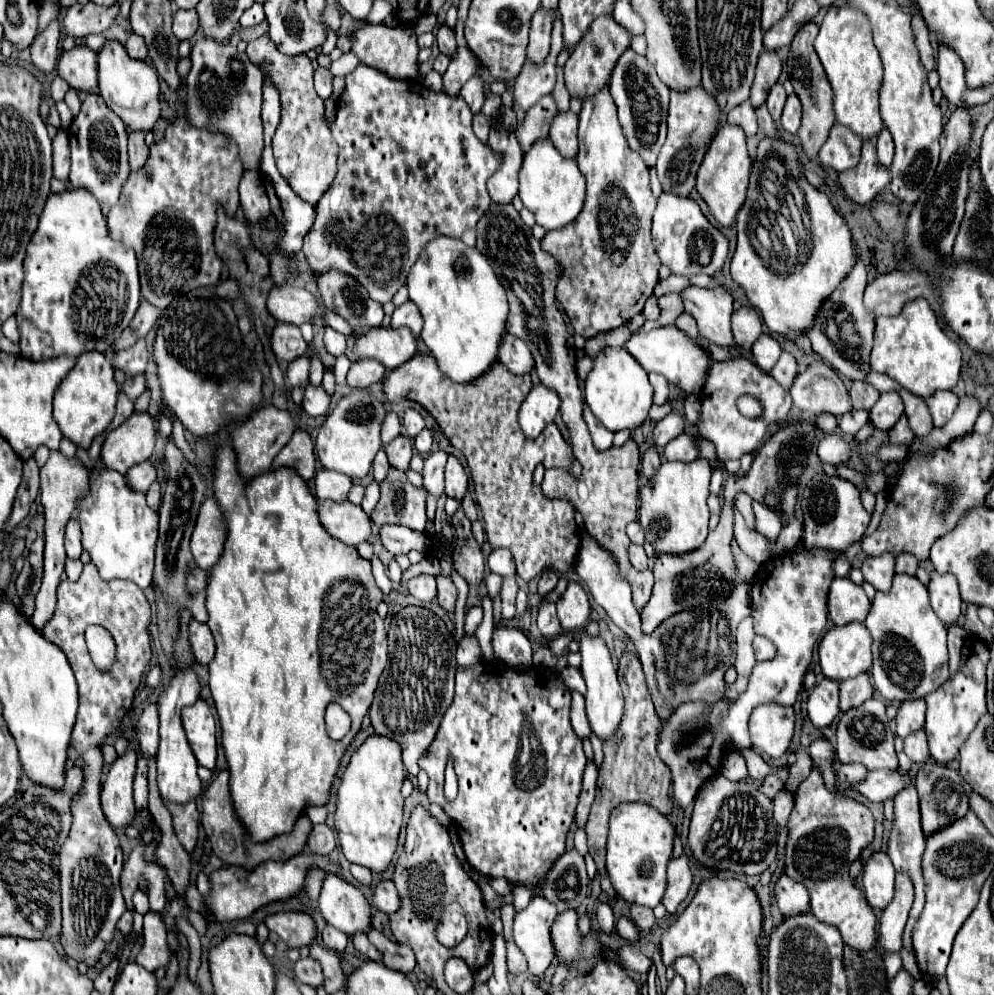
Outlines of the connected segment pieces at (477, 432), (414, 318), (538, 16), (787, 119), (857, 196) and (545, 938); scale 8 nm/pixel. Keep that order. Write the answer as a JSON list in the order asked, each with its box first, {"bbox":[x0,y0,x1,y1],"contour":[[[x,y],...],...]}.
[{"bbox":[385,353,581,581],"contour":[[[421,353],[411,357],[401,367],[389,371],[389,375],[385,377],[385,397],[387,397],[387,401],[399,401],[401,397],[407,397],[407,399],[413,399],[413,401],[421,403],[435,417],[439,427],[449,437],[449,441],[455,447],[461,449],[461,453],[469,461],[471,477],[473,477],[473,483],[475,483],[475,497],[477,497],[477,503],[481,505],[481,511],[483,511],[487,541],[489,541],[491,549],[505,547],[513,553],[513,557],[517,561],[517,575],[523,581],[531,581],[543,569],[553,569],[555,573],[565,577],[575,567],[575,559],[577,559],[579,543],[581,543],[581,539],[577,537],[577,523],[575,523],[573,507],[567,505],[567,501],[555,501],[555,499],[545,497],[541,493],[541,487],[537,487],[533,483],[533,471],[539,463],[543,463],[545,467],[569,467],[571,447],[567,445],[567,441],[563,439],[559,429],[552,431],[551,428],[555,424],[547,426],[546,429],[546,436],[555,437],[555,439],[537,441],[537,443],[527,439],[523,435],[523,431],[519,429],[517,411],[519,411],[519,405],[521,405],[523,397],[531,391],[531,387],[533,387],[531,375],[527,375],[527,373],[525,375],[507,373],[507,369],[503,369],[501,361],[495,361],[491,365],[491,369],[487,369],[475,381],[455,383],[447,375],[441,373],[441,369],[437,365],[437,359],[433,355],[423,355],[423,359],[421,359]]]},{"bbox":[391,301,423,337],"contour":[[[411,301],[399,305],[399,307],[393,311],[391,327],[393,327],[393,329],[395,329],[395,327],[407,327],[407,329],[411,329],[411,333],[413,333],[415,337],[419,337],[419,333],[421,333],[421,329],[423,329],[423,317],[421,317],[417,305],[411,303]]]},{"bbox":[527,7,553,63],"contour":[[[539,7],[531,19],[531,33],[529,33],[529,47],[527,47],[527,59],[541,63],[549,53],[551,43],[551,27],[553,17],[545,7]]]},{"bbox":[781,93,801,133],"contour":[[[793,93],[787,97],[785,109],[783,109],[783,117],[781,117],[781,127],[787,133],[797,133],[801,125],[801,101],[799,97]]]},{"bbox":[839,141,889,205],"contour":[[[863,141],[857,167],[839,173],[839,183],[845,193],[859,205],[871,203],[875,195],[883,191],[883,187],[889,183],[889,171],[879,165],[875,145],[871,141]]]},{"bbox":[513,897,557,977],"contour":[[[533,897],[531,903],[515,915],[515,925],[513,925],[515,945],[525,955],[529,971],[539,977],[553,961],[549,929],[555,917],[557,917],[555,905],[551,905],[543,897]]]}]

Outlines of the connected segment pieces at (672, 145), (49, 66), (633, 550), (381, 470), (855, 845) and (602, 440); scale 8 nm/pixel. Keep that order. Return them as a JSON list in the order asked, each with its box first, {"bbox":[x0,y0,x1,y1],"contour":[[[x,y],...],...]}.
[{"bbox":[657,87,719,197],"contour":[[[703,87],[691,89],[687,93],[675,93],[671,91],[671,103],[669,103],[669,133],[667,141],[659,153],[657,159],[657,177],[663,185],[665,193],[675,193],[681,197],[687,197],[691,189],[695,187],[695,175],[701,165],[701,159],[707,151],[707,141],[711,141],[719,121],[719,107],[715,105],[715,99],[705,93]]]},{"bbox":[31,21,61,73],"contour":[[[51,21],[49,27],[39,33],[31,45],[31,61],[45,73],[51,73],[57,63],[57,49],[59,49],[59,35],[61,27],[59,21]]]},{"bbox":[629,543,647,571],"contour":[[[631,543],[629,547],[629,559],[631,559],[631,565],[639,571],[645,571],[647,569],[647,553],[643,547],[637,547]]]},{"bbox":[373,449,389,483],"contour":[[[379,449],[377,457],[375,457],[375,461],[373,461],[373,477],[375,477],[375,481],[381,483],[381,481],[385,479],[385,475],[387,475],[387,469],[389,469],[387,453],[385,453],[385,449]]]},{"bbox":[785,765,877,951],"contour":[[[813,765],[809,777],[797,787],[785,843],[785,875],[809,889],[811,913],[819,921],[837,927],[845,945],[858,951],[875,947],[877,917],[863,893],[851,883],[849,865],[871,843],[873,823],[873,815],[863,803],[845,793],[829,793],[823,783],[821,767]]]},{"bbox":[585,409,613,451],"contour":[[[585,409],[585,423],[589,427],[591,439],[593,439],[593,443],[595,443],[597,449],[607,451],[607,449],[613,447],[613,433],[589,409]]]}]

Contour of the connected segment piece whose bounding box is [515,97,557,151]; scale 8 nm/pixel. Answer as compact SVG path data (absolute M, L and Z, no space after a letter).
M541 97L539 103L535 103L527 111L523 123L515 129L517 141L521 143L523 151L527 151L535 139L543 139L549 135L549 125L555 113L557 113L557 107L555 107L553 97Z

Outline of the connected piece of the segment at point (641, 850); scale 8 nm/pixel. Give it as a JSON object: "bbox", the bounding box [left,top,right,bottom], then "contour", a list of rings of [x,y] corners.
{"bbox":[607,803,675,907],"contour":[[[621,803],[611,811],[607,839],[607,877],[615,893],[627,903],[655,907],[667,885],[665,867],[673,853],[675,827],[647,803]]]}

